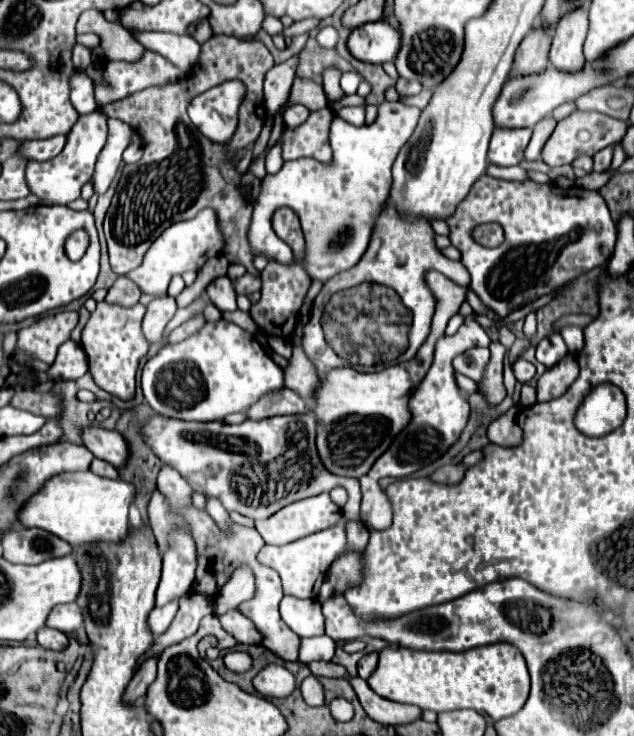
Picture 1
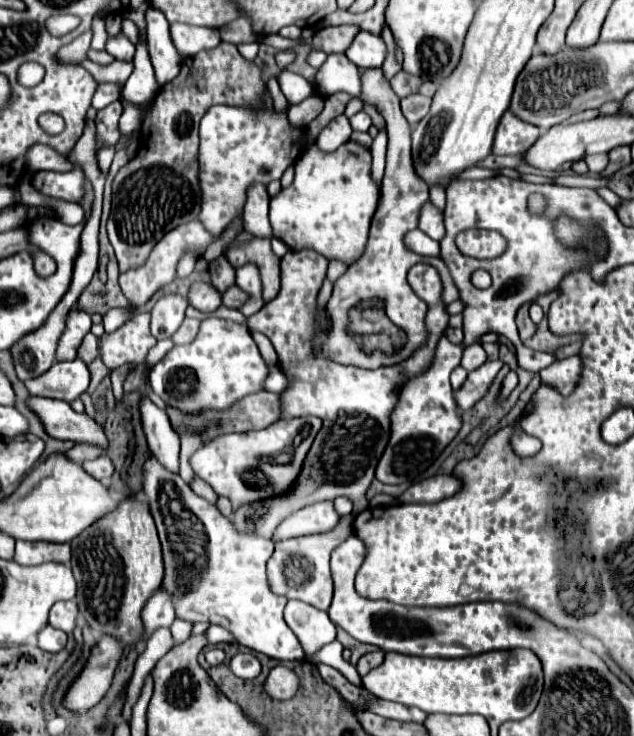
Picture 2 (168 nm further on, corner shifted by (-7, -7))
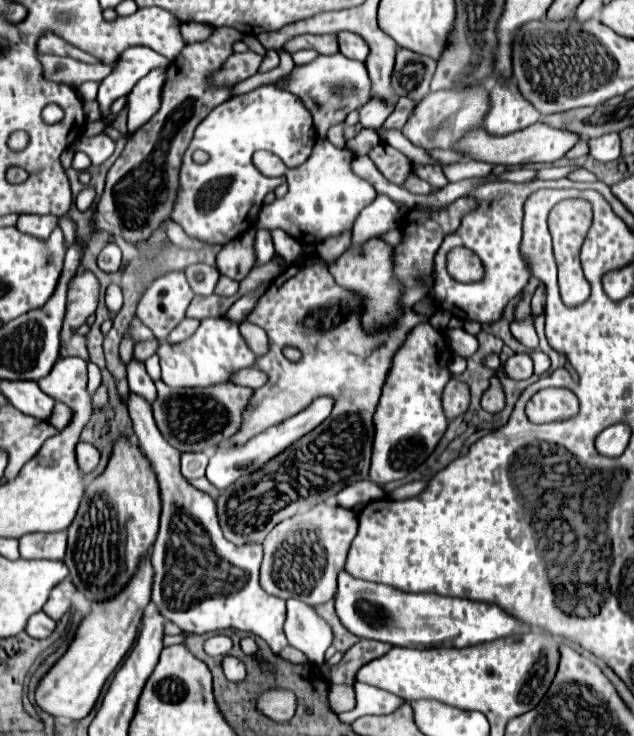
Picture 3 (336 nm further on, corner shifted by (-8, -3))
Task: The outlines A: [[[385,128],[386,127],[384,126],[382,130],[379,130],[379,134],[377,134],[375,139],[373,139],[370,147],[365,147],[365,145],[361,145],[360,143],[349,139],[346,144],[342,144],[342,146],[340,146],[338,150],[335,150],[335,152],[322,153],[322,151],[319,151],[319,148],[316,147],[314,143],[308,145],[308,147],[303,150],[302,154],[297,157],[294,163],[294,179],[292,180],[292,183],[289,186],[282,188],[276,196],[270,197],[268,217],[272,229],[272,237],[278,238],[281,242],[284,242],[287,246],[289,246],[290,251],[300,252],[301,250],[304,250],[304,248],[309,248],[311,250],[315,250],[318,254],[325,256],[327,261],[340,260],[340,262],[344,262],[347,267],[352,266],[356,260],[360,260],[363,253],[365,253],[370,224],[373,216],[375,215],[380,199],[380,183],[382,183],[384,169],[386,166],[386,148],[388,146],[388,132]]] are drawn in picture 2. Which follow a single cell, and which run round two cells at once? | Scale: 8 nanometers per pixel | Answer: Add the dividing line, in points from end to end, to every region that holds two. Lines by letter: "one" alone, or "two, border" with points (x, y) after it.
A: two, border (370, 147), (371, 174), (379, 183)

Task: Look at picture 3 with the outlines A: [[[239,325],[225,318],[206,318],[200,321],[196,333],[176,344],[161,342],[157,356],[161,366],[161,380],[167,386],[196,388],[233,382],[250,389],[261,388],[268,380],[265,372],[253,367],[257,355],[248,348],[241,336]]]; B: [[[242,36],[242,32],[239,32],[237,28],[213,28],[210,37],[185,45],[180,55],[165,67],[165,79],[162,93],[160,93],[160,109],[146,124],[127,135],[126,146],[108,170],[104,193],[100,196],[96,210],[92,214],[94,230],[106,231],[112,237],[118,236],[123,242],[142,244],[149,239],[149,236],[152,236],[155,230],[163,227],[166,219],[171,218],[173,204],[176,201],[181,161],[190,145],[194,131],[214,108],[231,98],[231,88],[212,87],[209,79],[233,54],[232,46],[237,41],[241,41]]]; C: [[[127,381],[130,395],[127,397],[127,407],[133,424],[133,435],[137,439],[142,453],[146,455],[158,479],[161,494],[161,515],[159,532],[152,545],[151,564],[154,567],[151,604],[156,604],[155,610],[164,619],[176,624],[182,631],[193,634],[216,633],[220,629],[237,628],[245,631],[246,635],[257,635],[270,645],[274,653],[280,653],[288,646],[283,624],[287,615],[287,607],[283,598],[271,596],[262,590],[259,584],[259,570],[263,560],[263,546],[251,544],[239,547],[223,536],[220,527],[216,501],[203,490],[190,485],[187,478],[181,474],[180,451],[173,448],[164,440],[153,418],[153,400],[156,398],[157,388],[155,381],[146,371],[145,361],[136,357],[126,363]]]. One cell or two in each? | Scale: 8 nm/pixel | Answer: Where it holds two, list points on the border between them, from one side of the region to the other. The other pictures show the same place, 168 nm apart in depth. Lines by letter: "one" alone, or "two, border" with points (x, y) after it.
A: two, border (252, 367), (248, 366), (238, 369), (229, 378), (229, 381)
B: one
C: two, border (131, 393), (134, 392), (141, 395), (151, 406)

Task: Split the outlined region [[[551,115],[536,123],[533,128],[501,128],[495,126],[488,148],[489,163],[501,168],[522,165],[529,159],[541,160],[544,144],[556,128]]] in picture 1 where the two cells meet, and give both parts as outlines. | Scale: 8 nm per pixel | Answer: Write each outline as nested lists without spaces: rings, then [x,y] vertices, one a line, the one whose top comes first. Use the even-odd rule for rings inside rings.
[[[552,115],[545,117],[545,119],[542,119],[536,123],[533,127],[530,142],[528,142],[528,146],[524,151],[526,162],[529,162],[529,159],[536,159],[537,162],[540,162],[544,144],[546,144],[548,137],[552,136],[552,133],[556,128],[556,124],[556,119],[554,119]]]
[[[495,126],[488,148],[489,163],[501,168],[522,165],[524,151],[532,136],[533,128],[501,128]]]

